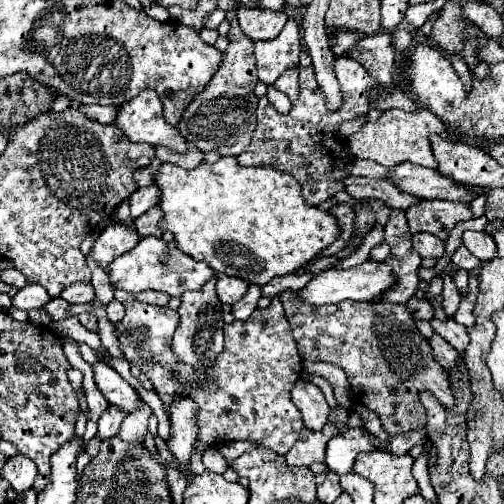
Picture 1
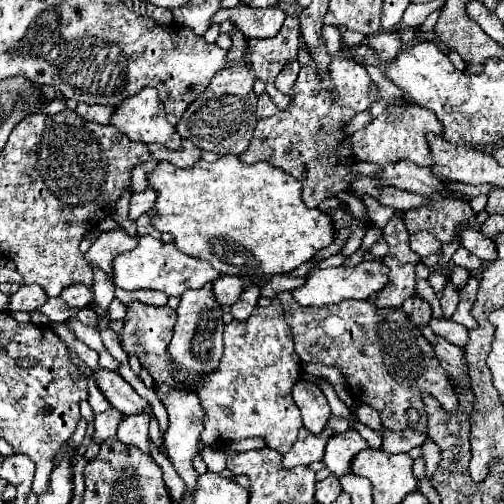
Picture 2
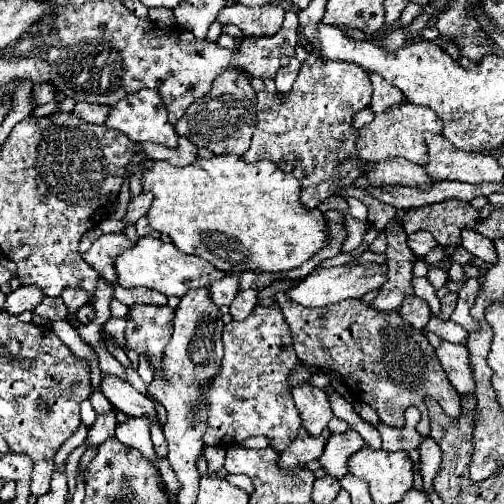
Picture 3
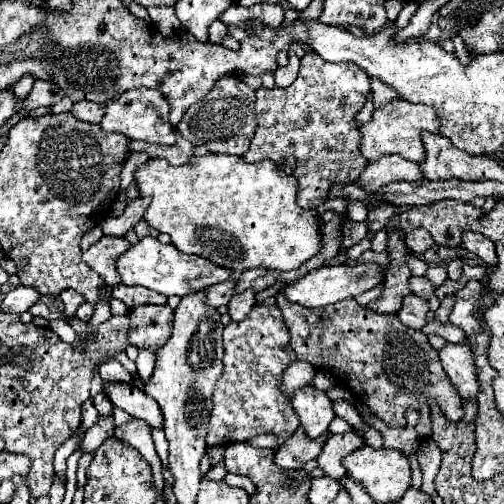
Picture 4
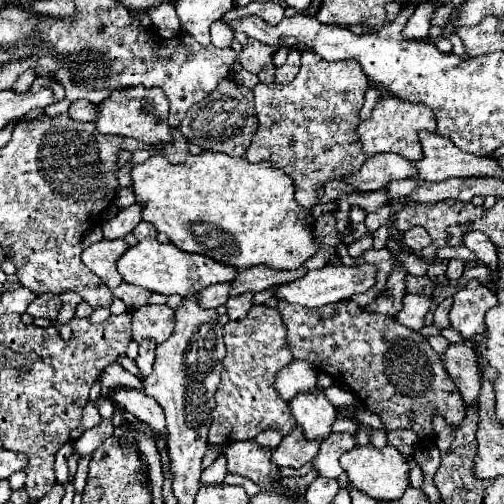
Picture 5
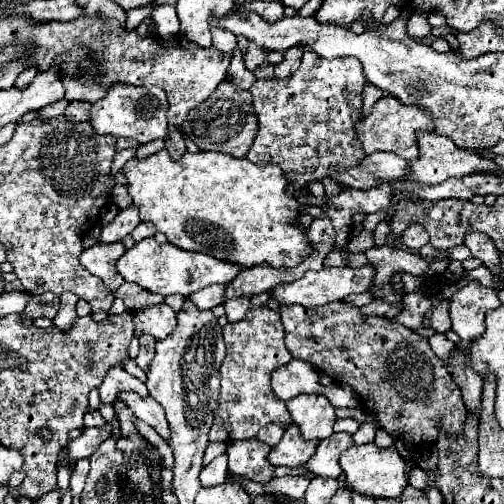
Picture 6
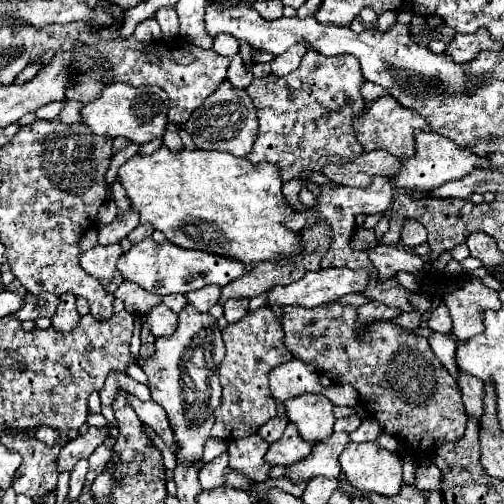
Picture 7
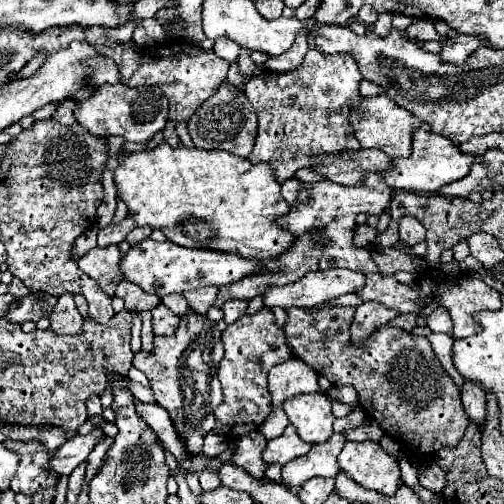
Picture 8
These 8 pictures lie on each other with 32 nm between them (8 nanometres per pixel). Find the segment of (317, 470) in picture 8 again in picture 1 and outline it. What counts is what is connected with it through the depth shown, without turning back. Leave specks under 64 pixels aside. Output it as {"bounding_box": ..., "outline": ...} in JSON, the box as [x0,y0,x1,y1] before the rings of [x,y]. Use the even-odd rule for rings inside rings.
{"bounding_box":[324,428,374,476],"outline":[[[348,428],[346,432],[336,434],[326,448],[326,460],[324,464],[328,466],[330,472],[336,472],[338,476],[352,472],[354,460],[360,452],[370,452],[374,446],[370,440],[362,434],[360,428]]]}

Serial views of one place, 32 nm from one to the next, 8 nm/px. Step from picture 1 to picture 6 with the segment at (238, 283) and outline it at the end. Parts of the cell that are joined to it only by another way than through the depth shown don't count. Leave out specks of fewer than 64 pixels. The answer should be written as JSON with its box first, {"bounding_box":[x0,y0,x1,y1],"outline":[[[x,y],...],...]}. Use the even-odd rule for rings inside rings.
{"bounding_box":[188,284,224,310],"outline":[[[210,284],[210,286],[206,286],[206,288],[202,288],[202,290],[194,292],[194,294],[190,294],[188,298],[196,304],[196,308],[210,310],[216,304],[222,304],[224,302],[224,286]]]}

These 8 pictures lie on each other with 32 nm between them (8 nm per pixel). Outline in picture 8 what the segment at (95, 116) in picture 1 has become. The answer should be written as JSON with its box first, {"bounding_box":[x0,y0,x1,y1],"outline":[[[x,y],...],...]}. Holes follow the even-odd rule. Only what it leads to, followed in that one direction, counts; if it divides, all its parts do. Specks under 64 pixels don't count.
{"bounding_box":[52,98,76,124],"outline":[[[66,98],[58,104],[58,110],[54,112],[52,120],[60,122],[60,124],[74,124],[76,122],[74,120],[74,102],[72,102],[72,98]]]}

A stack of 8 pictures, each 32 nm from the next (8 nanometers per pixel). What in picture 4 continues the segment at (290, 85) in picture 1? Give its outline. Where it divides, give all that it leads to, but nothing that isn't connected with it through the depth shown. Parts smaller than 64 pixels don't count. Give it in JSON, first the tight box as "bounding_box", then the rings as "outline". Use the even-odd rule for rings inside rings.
{"bounding_box":[274,54,300,88],"outline":[[[290,54],[288,66],[278,68],[278,70],[274,72],[274,76],[276,76],[276,86],[286,88],[286,84],[292,84],[292,80],[296,80],[296,76],[298,76],[298,68],[300,68],[300,58],[298,58],[296,54]]]}

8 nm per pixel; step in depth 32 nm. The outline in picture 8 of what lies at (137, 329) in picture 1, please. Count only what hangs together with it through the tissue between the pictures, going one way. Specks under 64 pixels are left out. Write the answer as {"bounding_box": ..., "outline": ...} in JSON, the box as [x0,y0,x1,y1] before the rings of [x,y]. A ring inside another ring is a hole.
{"bounding_box":[152,304,292,436],"outline":[[[158,304],[152,310],[152,324],[154,324],[154,334],[172,336],[180,324],[180,318],[176,314],[172,314],[164,304]],[[268,308],[258,310],[254,316],[242,316],[238,322],[230,324],[221,336],[224,357],[218,365],[218,378],[224,400],[214,410],[216,416],[216,432],[228,436],[244,436],[262,426],[266,416],[270,414],[272,402],[268,392],[268,370],[276,364],[282,364],[292,358],[290,348],[286,346],[286,338],[280,326],[274,322],[274,314]],[[226,426],[226,432],[222,428]]]}

